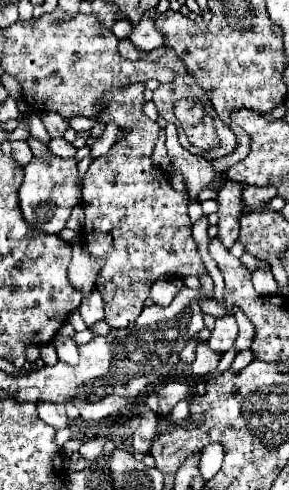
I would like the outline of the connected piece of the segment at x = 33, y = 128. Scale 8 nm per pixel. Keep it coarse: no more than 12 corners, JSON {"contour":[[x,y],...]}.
{"contour":[[26,113],[30,135],[42,143],[50,139],[38,115]]}

